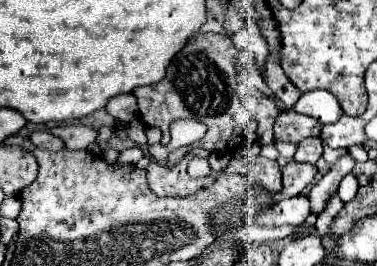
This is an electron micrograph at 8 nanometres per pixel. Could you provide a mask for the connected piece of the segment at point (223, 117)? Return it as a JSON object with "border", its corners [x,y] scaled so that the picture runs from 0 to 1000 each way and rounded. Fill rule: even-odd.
{"border":[[[520,128],[472,195],[472,211],[462,211],[430,308],[408,323],[377,323],[377,338],[355,338],[355,361],[366,368],[371,451],[430,489],[430,541],[451,534],[451,466],[462,451],[541,459],[552,474],[552,504],[531,534],[520,534],[520,549],[552,571],[599,579],[637,556],[647,534],[674,541],[674,526],[684,526],[684,459],[626,353],[631,195],[637,188],[605,135]]]}

